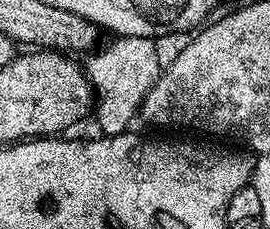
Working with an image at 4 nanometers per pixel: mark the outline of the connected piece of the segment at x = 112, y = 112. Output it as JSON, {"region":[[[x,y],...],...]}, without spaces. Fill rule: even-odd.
{"region":[[[115,37],[106,47],[95,49],[84,62],[86,76],[94,87],[98,126],[103,135],[127,133],[129,124],[136,118],[136,109],[151,90],[162,71],[162,59],[156,48],[157,43],[146,37]],[[95,53],[95,54],[94,54]],[[94,54],[94,55],[93,55]]]}

